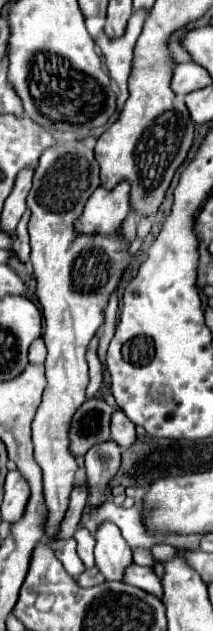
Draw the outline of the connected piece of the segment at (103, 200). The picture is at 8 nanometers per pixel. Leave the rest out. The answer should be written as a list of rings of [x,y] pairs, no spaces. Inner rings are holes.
[[[126,181],[112,191],[98,187],[88,199],[78,221],[74,221],[74,231],[80,235],[108,235],[118,231],[130,209],[128,191],[130,187]]]

